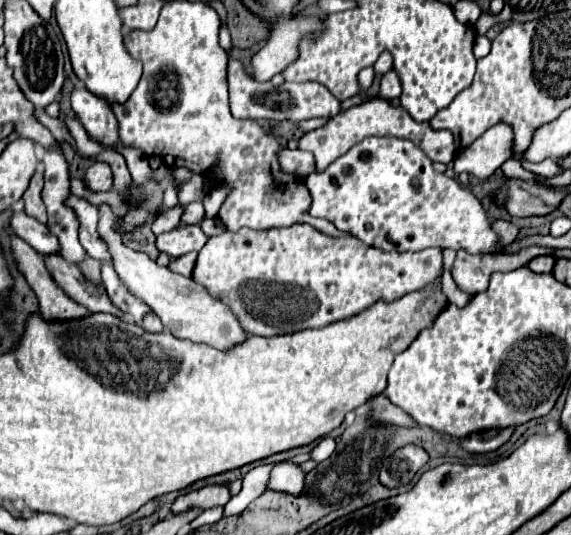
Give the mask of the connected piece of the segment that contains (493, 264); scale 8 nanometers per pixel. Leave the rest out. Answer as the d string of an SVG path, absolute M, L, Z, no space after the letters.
M526 247L516 253L500 253L500 255L470 255L466 251L458 251L452 267L452 277L462 291L480 293L488 289L492 273L520 269L540 255L554 257L554 249Z

